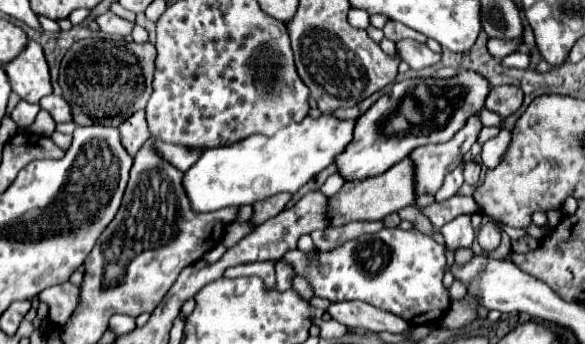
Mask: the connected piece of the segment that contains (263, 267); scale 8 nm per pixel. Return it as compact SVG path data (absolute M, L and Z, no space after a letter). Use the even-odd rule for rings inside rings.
M249 262L249 264L241 264L241 266L233 266L227 268L225 278L241 278L241 276L259 276L265 284L267 290L271 290L275 286L275 268L273 262Z

